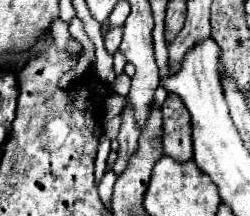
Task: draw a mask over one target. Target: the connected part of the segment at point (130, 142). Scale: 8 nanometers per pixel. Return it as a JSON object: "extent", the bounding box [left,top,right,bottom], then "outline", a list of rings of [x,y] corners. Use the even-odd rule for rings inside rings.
{"extent":[113,101,139,177],"outline":[[[127,101],[127,107],[123,109],[123,113],[121,113],[121,119],[123,119],[123,123],[121,123],[121,131],[119,131],[119,137],[117,137],[119,157],[117,157],[117,161],[113,165],[113,173],[117,177],[125,171],[125,165],[129,163],[129,157],[137,151],[137,139],[139,139],[139,129],[135,125],[133,109],[131,109],[129,101]]]}

